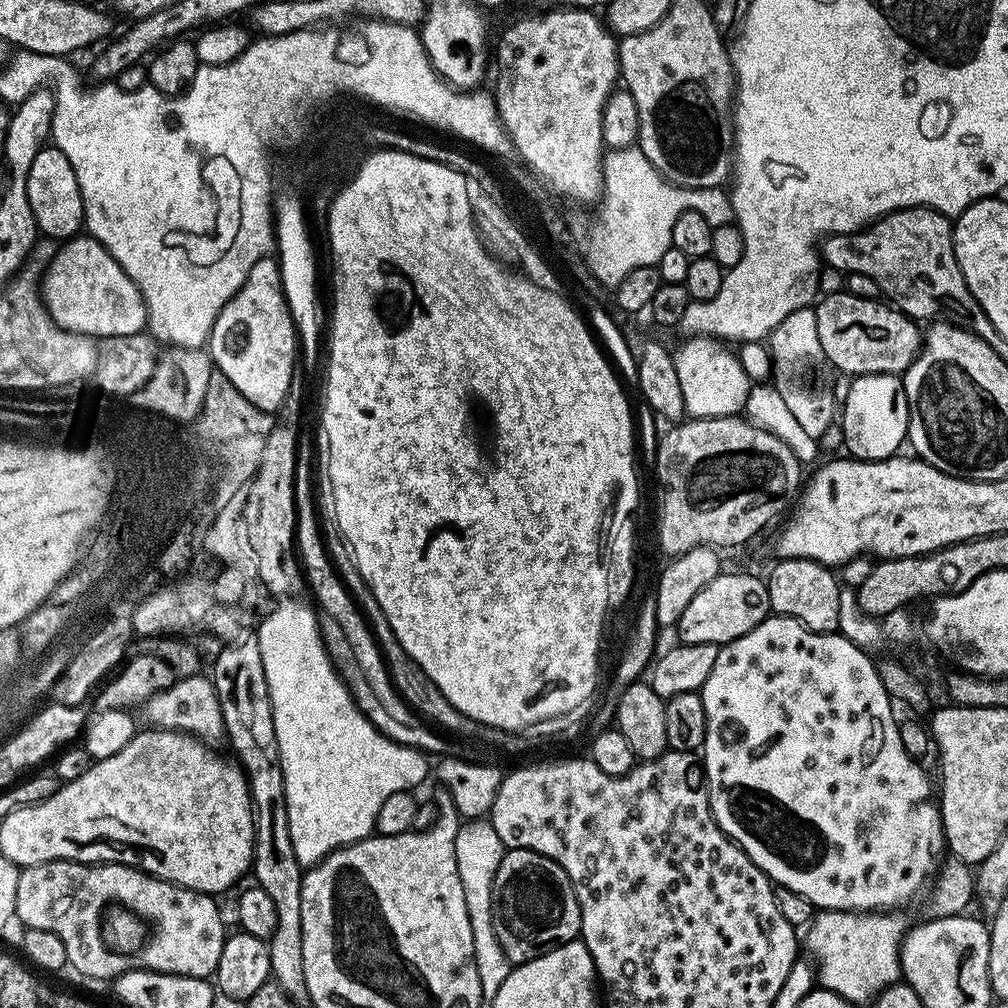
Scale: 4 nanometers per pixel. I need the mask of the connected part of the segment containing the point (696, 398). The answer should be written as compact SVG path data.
M711 335L688 336L674 357L681 383L684 410L692 418L714 418L734 416L744 412L753 381L748 379L746 370L740 365L740 357L719 339Z

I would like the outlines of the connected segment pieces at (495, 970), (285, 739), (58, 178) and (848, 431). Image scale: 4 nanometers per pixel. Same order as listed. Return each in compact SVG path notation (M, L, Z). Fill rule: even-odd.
M476 822L472 828L472 844L457 843L456 861L458 862L458 878L462 878L462 890L466 894L470 926L474 930L474 958L478 966L478 978L482 986L482 1001L491 1002L498 994L502 982L506 982L510 965L498 938L494 934L492 906L494 897L492 887L498 866L505 854L505 847L498 838L491 822Z
M292 598L277 603L280 605L268 617L264 616L259 621L254 639L262 654L262 670L266 670L266 686L270 690L270 702L274 710L274 734L278 734L278 754L282 762L286 810L290 814L290 842L294 842L294 854L301 866L315 866L336 849L344 848L348 844L356 844L360 840L365 840L367 836L373 835L382 802L386 802L386 798L390 798L390 794L415 789L415 784L419 782L420 775L424 772L426 756L419 748L409 748L407 744L397 744L390 737L384 736L362 715L352 700L347 686L344 685L344 681L337 674L332 660L328 657L328 649L324 646L324 637L320 635L317 613L315 611L312 613L304 604L296 603L300 602Z
M45 146L38 150L26 178L26 198L30 198L30 210L34 210L37 229L47 239L63 242L81 235L84 228L82 190L78 190L78 174L74 174L70 158L66 158L60 148Z
M878 374L873 376L857 376L851 381L848 393L842 398L842 427L846 448L857 460L886 460L889 456L897 455L901 451L900 443L905 443L908 435L908 399L904 393L904 386L899 375Z

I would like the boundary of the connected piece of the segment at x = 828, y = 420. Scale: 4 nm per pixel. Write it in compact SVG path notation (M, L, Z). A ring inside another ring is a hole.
M813 307L799 308L783 319L769 334L766 340L769 350L770 383L778 391L790 414L800 423L802 430L817 440L826 432L828 426L835 423L838 412L838 402L834 400L834 390L830 386L822 386L812 390L805 378L810 366L823 363L824 351L818 340L816 311Z

